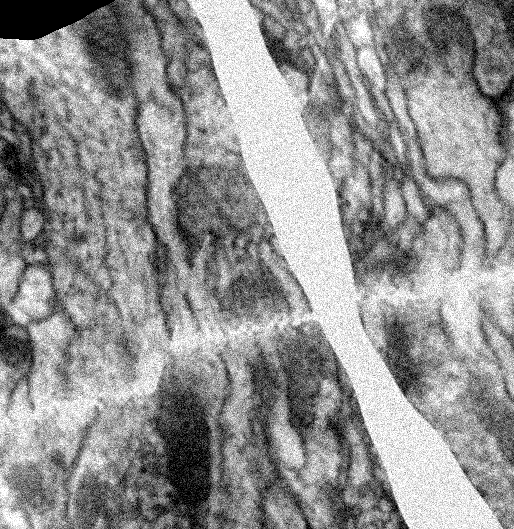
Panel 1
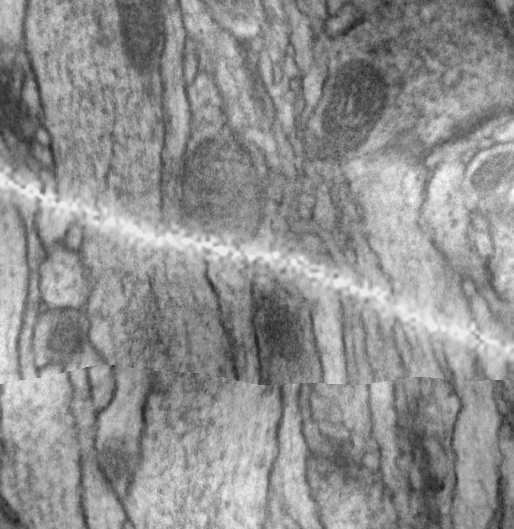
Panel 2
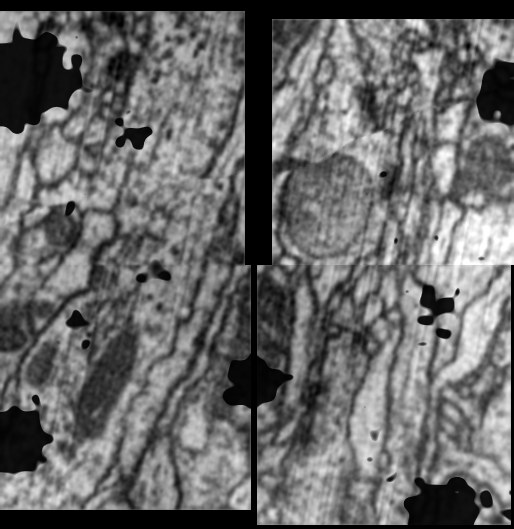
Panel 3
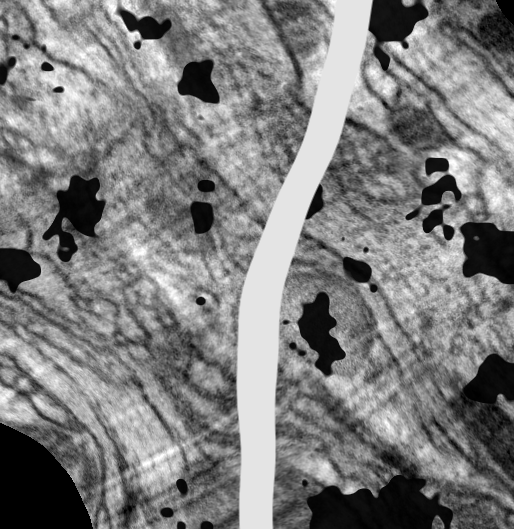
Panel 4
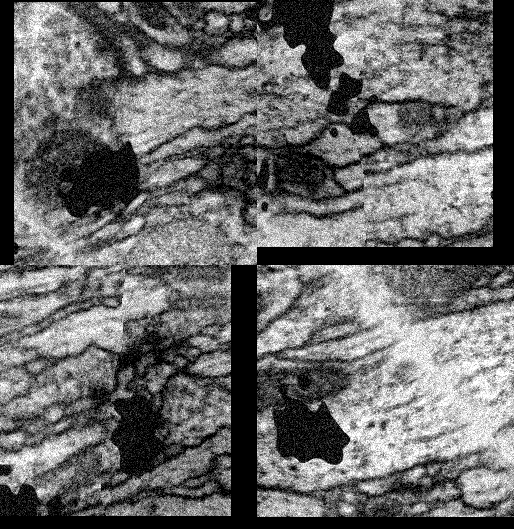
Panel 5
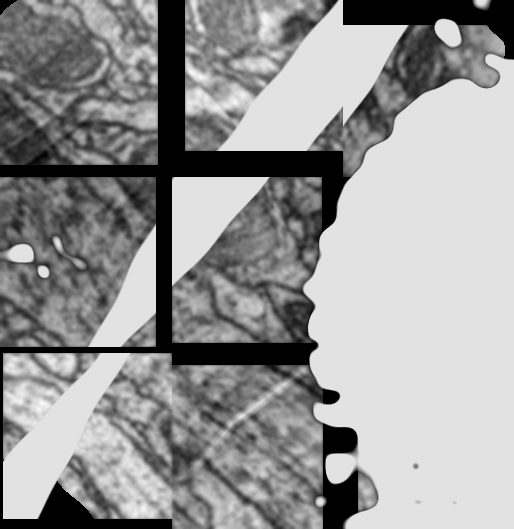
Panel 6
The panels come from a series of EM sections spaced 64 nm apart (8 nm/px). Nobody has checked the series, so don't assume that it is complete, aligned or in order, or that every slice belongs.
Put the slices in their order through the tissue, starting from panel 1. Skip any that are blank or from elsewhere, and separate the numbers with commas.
1, 3, 4, 5, 2, 6

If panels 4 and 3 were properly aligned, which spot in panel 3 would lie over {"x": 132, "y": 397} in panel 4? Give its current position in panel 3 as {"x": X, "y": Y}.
{"x": 430, "y": 278}

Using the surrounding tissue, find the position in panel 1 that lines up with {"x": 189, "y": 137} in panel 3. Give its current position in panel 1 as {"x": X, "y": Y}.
{"x": 114, "y": 190}

